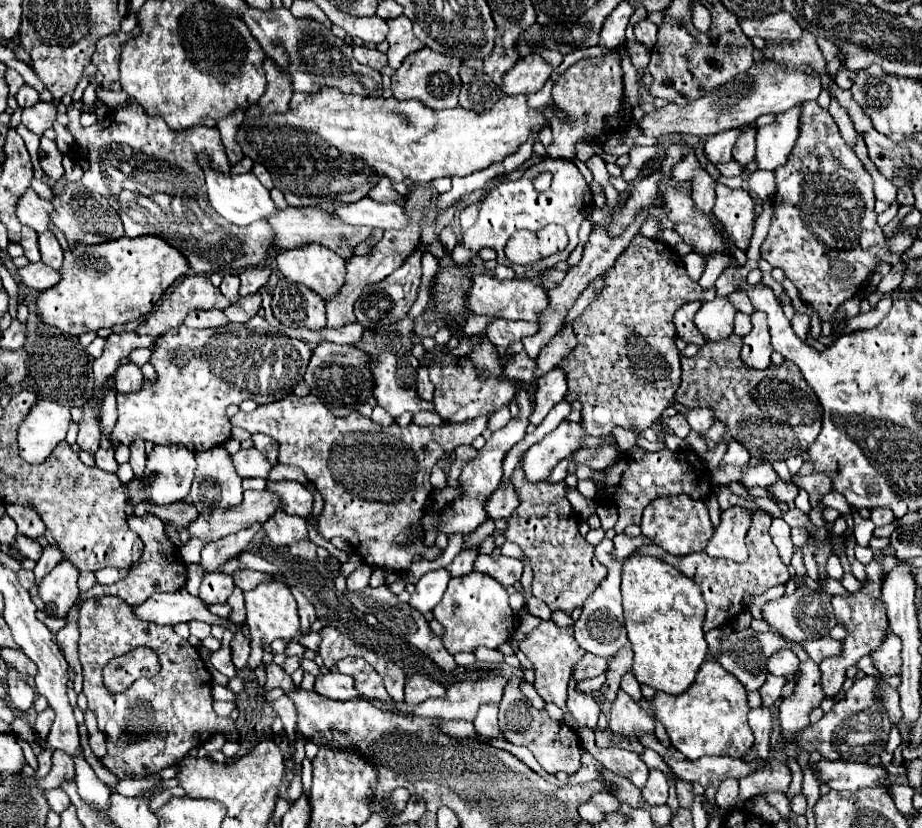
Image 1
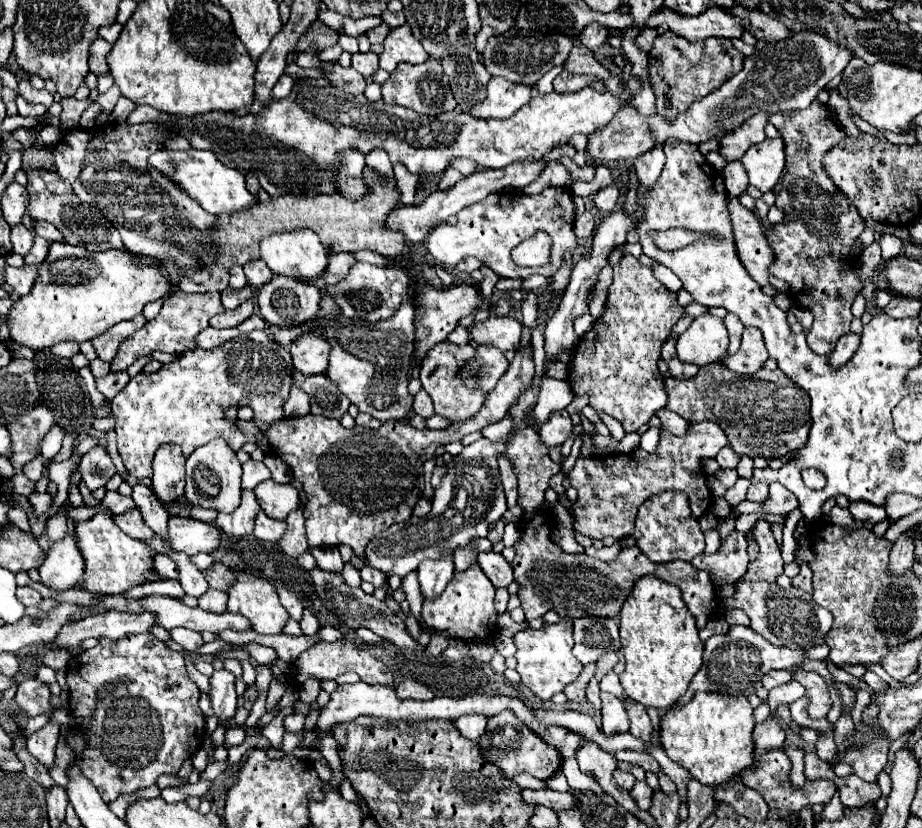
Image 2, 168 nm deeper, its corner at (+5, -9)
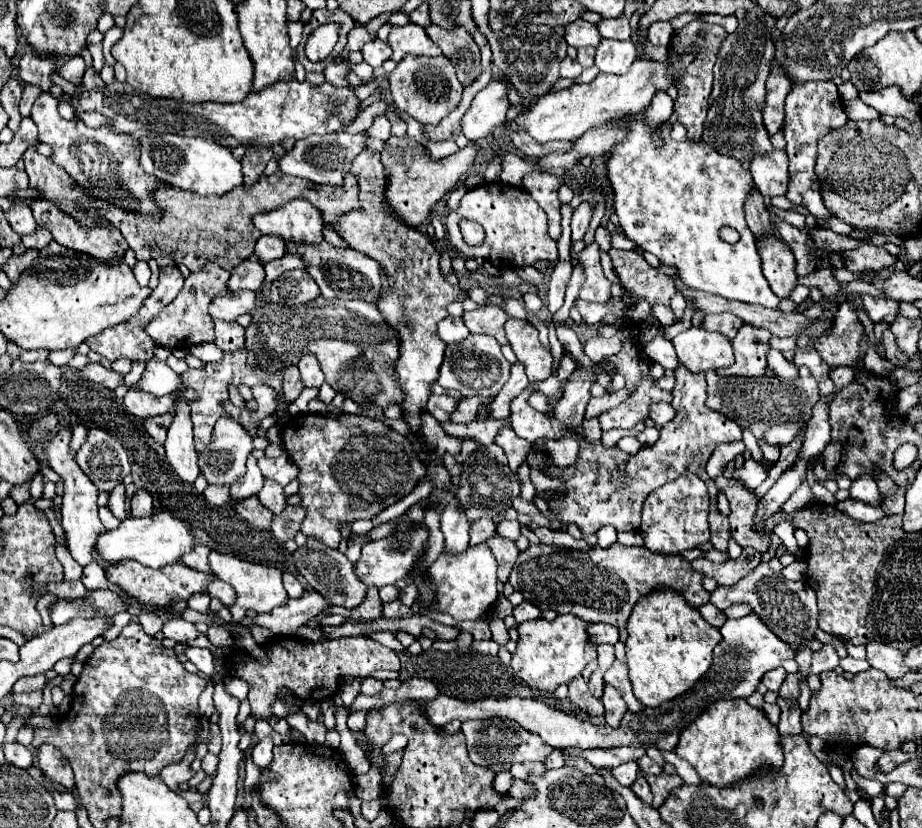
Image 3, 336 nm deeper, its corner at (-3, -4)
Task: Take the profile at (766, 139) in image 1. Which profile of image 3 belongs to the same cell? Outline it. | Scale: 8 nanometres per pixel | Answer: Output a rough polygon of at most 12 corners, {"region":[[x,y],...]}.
{"region":[[770,151],[750,163],[764,197],[786,195],[788,155]]}

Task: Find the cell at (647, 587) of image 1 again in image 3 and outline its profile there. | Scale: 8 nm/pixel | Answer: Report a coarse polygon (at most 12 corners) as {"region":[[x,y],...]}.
{"region":[[674,591],[634,607],[626,663],[660,707],[710,669],[720,631]]}

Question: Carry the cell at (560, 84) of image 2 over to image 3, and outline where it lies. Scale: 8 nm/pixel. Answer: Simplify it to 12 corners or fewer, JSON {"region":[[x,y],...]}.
{"region":[[562,59],[560,77],[576,79],[582,67],[576,59]]}

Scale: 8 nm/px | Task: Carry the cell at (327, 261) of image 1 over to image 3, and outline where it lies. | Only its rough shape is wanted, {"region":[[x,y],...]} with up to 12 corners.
{"region":[[304,197],[252,223],[282,239],[320,243],[324,221]]}

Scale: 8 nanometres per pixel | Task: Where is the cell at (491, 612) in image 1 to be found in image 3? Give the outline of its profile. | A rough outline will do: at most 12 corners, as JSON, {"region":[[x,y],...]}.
{"region":[[486,543],[430,565],[432,609],[478,619],[498,599]]}

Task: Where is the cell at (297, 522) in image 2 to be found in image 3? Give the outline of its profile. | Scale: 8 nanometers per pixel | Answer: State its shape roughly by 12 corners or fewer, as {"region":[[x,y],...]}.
{"region":[[286,507],[272,517],[270,531],[280,543],[300,531],[304,509]]}

